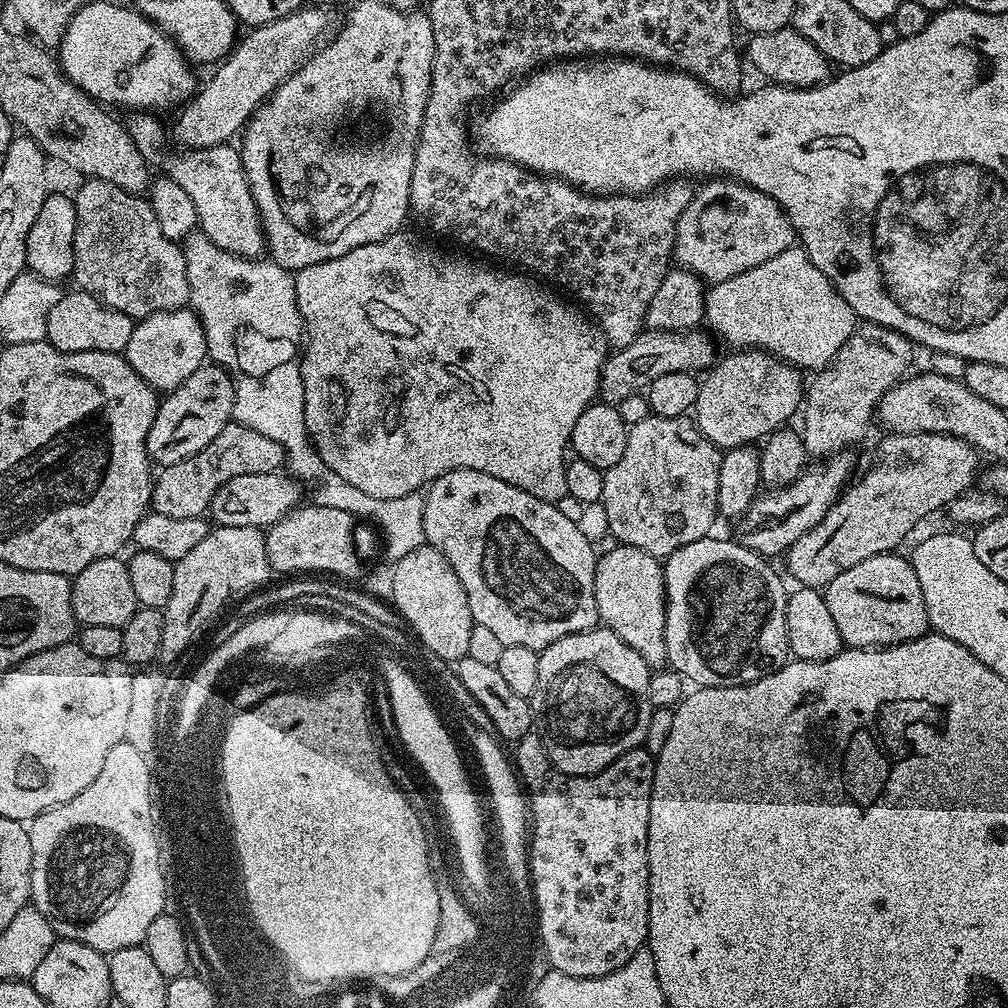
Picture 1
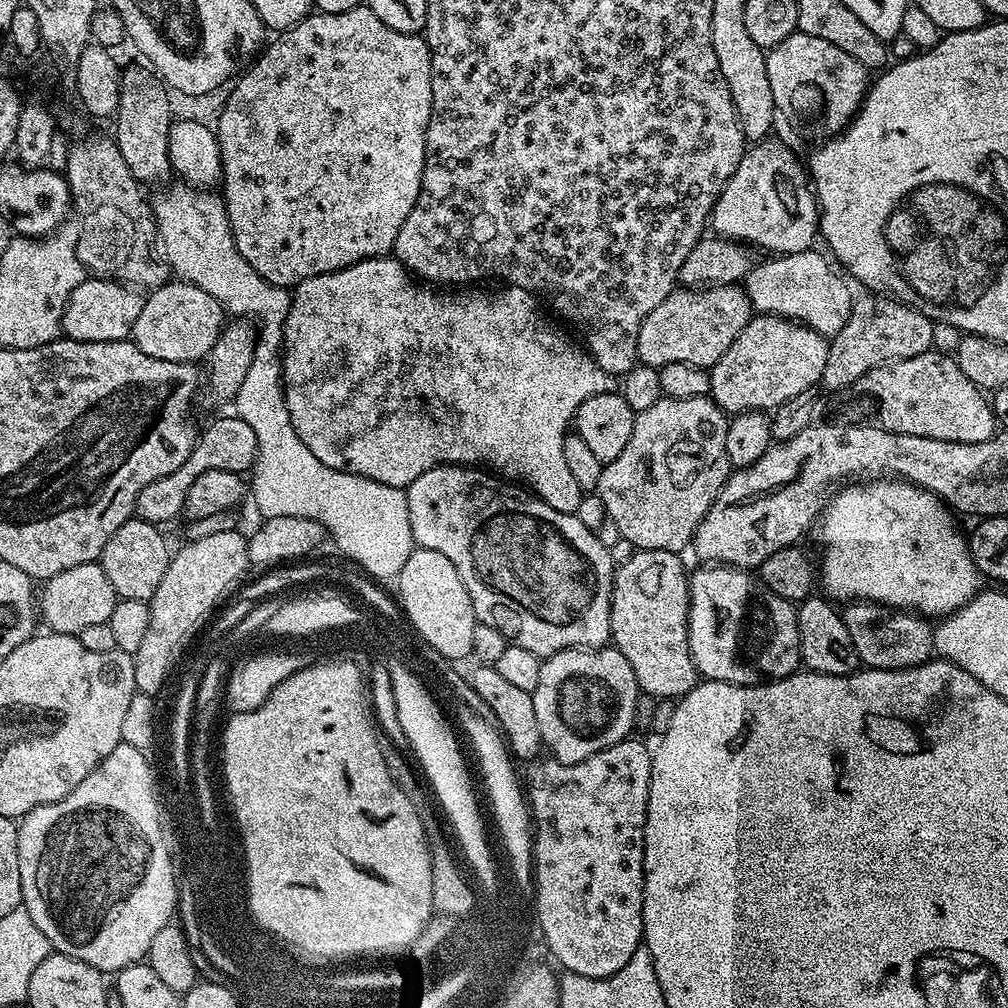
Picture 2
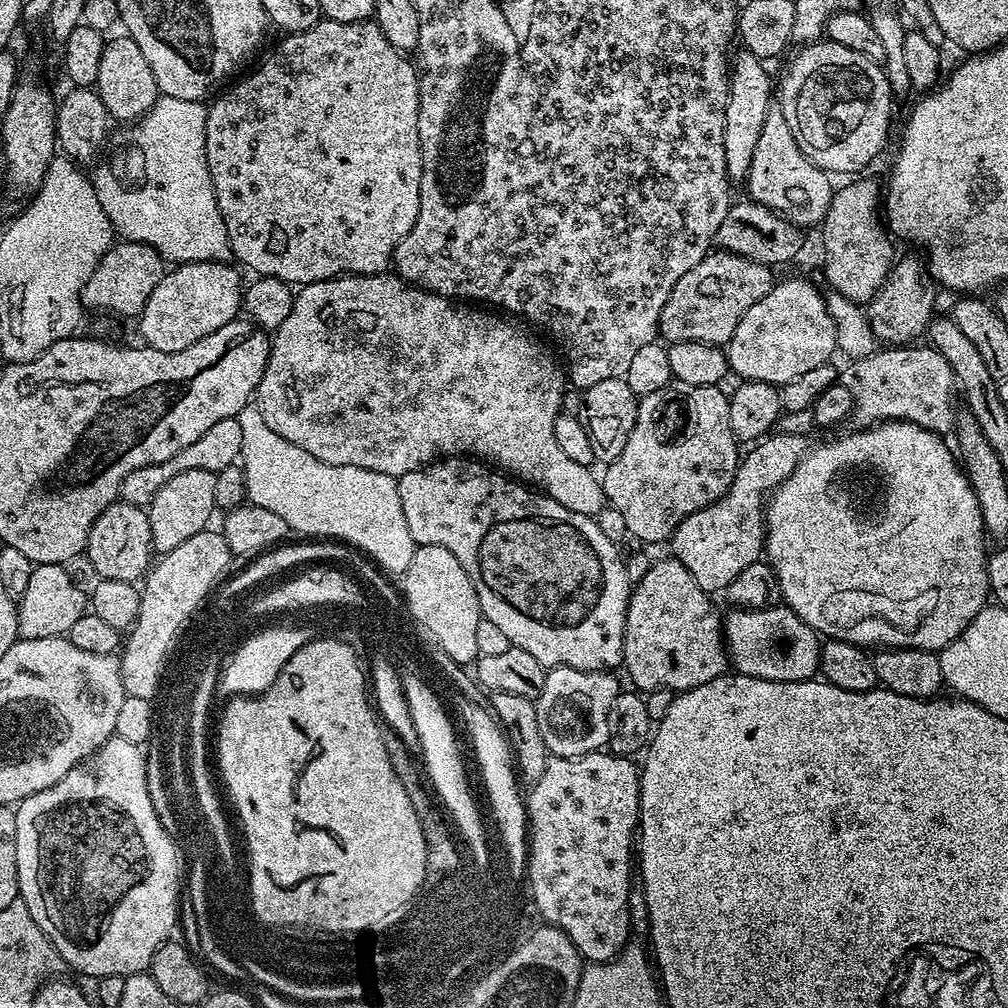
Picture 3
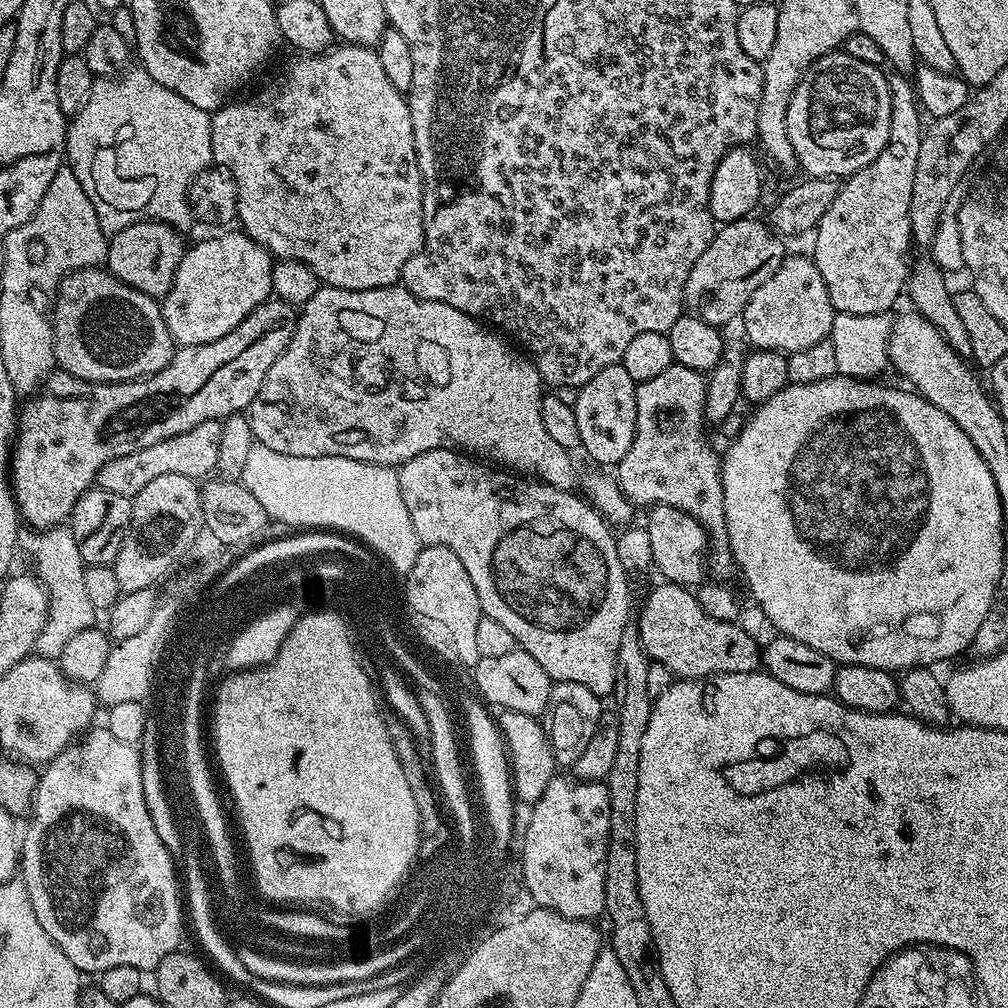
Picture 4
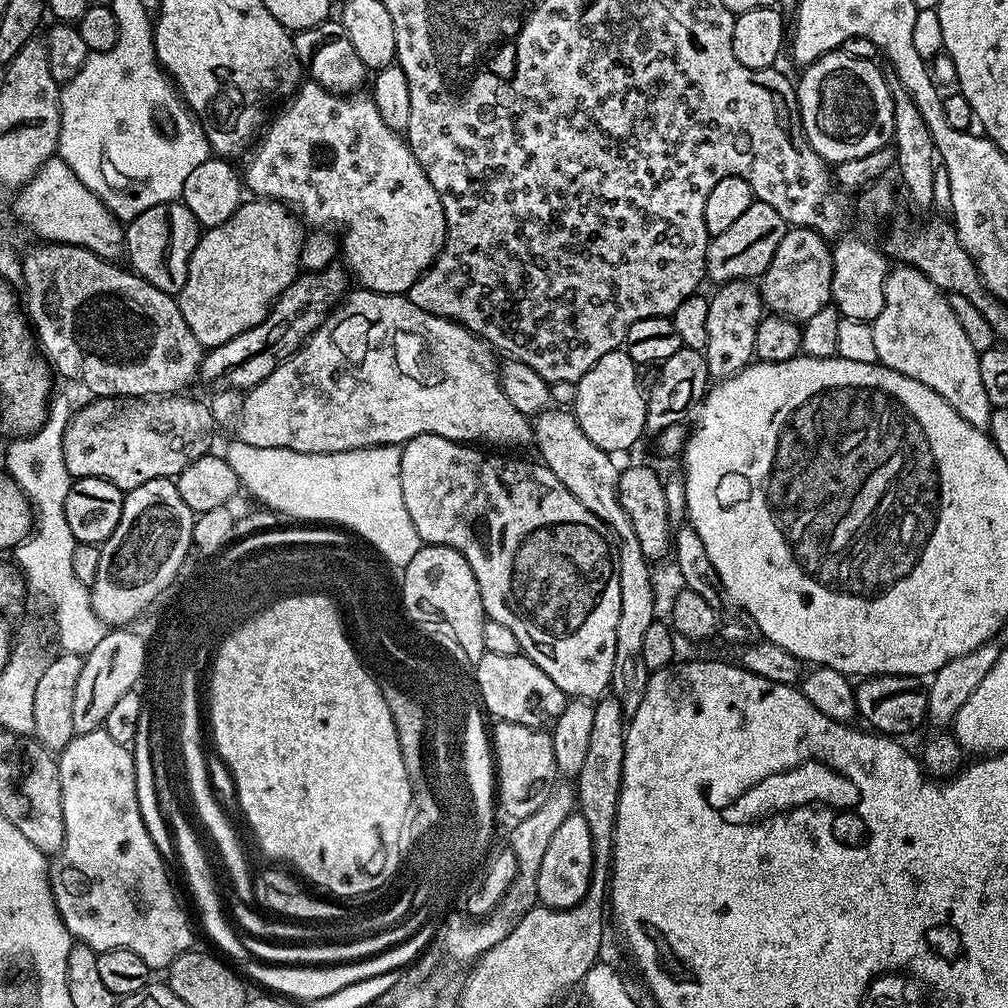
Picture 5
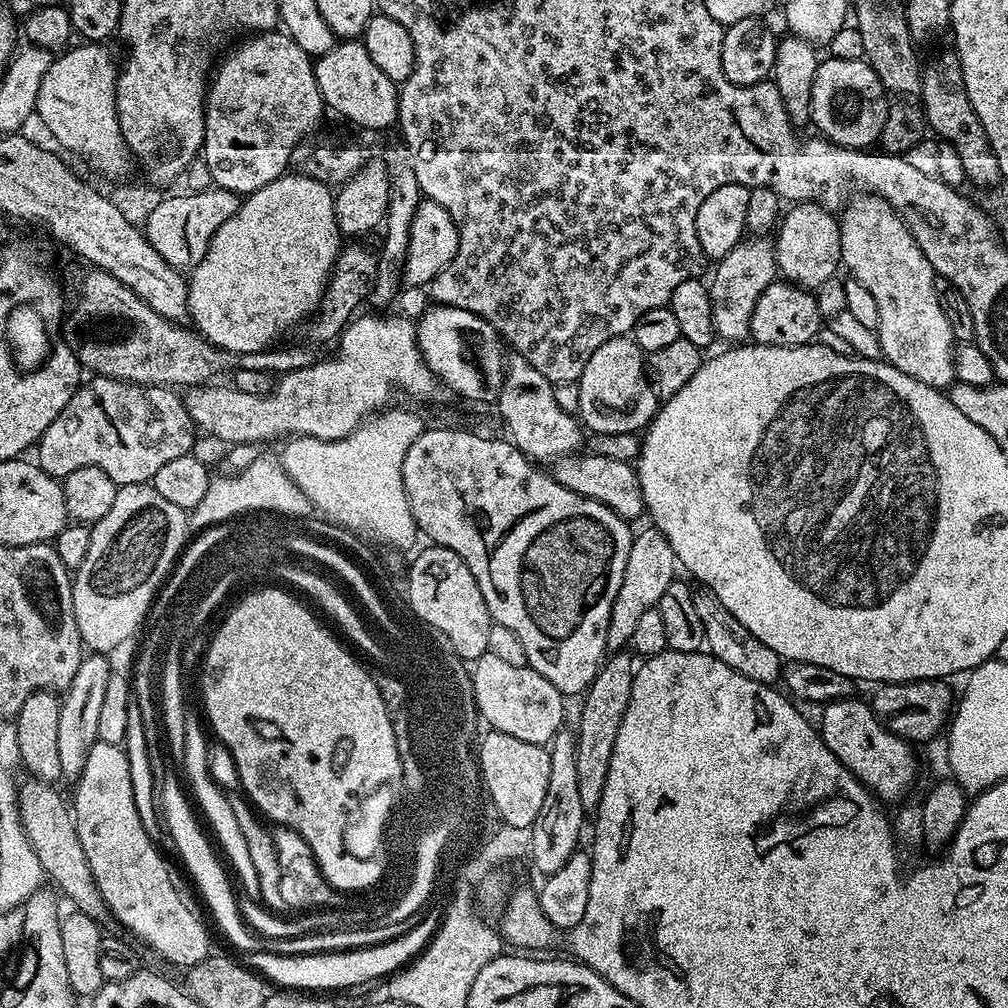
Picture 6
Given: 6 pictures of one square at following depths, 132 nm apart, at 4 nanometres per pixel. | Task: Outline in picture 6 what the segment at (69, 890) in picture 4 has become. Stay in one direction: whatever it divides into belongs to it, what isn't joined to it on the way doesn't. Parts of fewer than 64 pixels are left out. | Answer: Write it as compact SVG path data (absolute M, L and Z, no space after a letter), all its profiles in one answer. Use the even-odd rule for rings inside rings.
M96 743L86 758L86 766L80 779L75 781L76 797L71 797L70 807L74 813L78 842L86 850L86 862L94 874L94 882L106 902L113 921L117 920L124 928L129 928L140 940L145 940L158 955L181 970L193 968L208 959L208 932L196 912L184 901L182 893L176 889L172 876L168 873L168 864L160 857L156 849L157 841L148 835L138 818L138 806L134 806L134 786L130 782L130 762L128 753L119 744Z

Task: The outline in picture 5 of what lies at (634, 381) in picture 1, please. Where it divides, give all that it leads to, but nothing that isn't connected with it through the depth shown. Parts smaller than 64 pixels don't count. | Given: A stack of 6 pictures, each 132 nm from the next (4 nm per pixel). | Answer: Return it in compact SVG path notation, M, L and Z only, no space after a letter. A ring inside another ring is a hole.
M753 202L746 214L740 215L727 230L709 239L707 279L721 286L732 281L752 282L763 276L789 227L774 206Z

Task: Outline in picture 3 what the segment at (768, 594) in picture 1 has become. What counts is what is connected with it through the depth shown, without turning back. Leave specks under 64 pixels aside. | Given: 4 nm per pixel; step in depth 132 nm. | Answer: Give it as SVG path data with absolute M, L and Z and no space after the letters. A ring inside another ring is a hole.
M787 606L732 610L723 626L728 659L741 676L798 682L811 680L820 671L821 637Z

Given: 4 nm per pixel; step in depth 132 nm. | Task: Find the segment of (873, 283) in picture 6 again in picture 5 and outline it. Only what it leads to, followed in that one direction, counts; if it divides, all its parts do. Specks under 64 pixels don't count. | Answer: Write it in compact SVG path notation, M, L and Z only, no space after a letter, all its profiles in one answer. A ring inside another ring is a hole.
M911 266L893 267L886 278L882 314L871 321L871 326L879 363L898 374L904 374L906 378L912 378L914 382L922 382L922 386L930 386L930 390L946 398L946 402L950 402L950 406L954 406L954 410L958 410L960 417L970 422L970 426L984 430L991 425L994 409L990 398L986 398L986 386L982 386L980 353L970 346L970 338L966 338L958 318L954 318L954 310L950 310L948 305L948 296L934 286L926 274Z

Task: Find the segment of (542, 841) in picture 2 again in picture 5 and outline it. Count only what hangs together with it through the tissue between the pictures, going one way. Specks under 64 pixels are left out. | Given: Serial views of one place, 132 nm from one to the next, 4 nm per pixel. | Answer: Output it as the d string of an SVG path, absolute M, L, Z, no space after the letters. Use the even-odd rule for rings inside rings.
M581 814L566 818L550 839L546 854L542 857L541 869L534 879L537 884L539 903L546 908L572 908L586 898L590 889L595 854L591 846L590 826Z

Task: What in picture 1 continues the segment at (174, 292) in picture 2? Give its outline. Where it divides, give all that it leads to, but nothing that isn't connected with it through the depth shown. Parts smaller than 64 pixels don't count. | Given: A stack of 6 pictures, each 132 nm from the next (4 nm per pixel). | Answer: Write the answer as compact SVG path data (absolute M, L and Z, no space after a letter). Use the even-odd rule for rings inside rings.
M185 306L178 310L155 312L133 323L130 342L126 342L122 355L134 366L141 378L157 393L173 392L194 370L206 363L208 347L206 334L202 330L202 322L196 317L191 307Z

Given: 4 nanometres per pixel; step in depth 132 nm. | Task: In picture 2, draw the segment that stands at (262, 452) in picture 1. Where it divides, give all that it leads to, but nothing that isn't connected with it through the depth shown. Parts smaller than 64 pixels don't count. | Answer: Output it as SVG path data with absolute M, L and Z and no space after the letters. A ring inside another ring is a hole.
M229 414L221 420L216 420L208 429L199 433L197 442L192 448L190 458L178 466L171 474L166 474L166 478L158 478L150 482L150 486L142 489L142 494L138 494L136 499L135 515L141 520L150 522L157 526L164 526L167 520L172 520L177 515L181 515L184 507L184 499L194 486L194 478L206 474L206 470L226 470L227 472L247 473L256 462L256 439L254 430L246 426L239 416Z

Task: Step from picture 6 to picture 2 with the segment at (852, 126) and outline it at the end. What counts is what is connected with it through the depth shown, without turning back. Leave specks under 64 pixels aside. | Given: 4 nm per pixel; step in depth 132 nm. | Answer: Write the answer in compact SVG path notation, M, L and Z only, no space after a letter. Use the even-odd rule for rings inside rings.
M802 31L793 32L790 38L778 42L778 46L767 49L766 78L770 78L770 91L774 94L777 113L796 124L801 124L812 136L828 138L839 133L852 123L853 116L860 110L865 95L870 87L870 72L846 50L825 42L823 38L814 38Z

